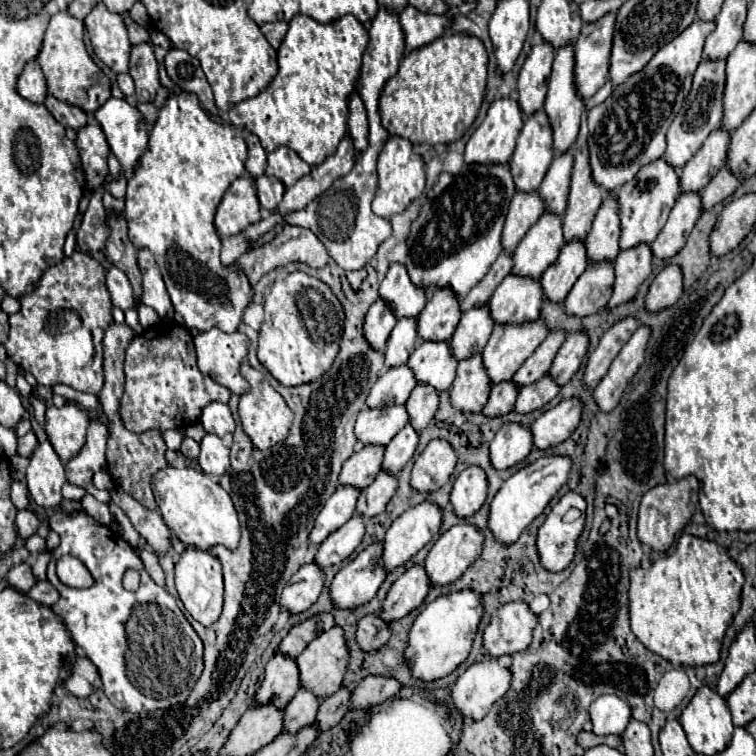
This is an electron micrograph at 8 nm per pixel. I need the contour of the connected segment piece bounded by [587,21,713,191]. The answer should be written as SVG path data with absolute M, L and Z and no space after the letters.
M693 21L671 43L661 47L647 67L631 75L623 85L613 87L611 97L587 113L589 123L589 163L593 181L613 191L631 181L643 165L657 161L665 153L665 133L683 107L691 89L691 79L701 63L705 37L713 31L713 23Z

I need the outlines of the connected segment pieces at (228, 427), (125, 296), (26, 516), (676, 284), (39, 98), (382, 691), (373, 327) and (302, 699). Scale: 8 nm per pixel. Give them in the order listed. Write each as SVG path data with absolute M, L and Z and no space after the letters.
M213 401L209 403L203 411L201 411L201 425L205 427L207 433L215 433L219 437L223 437L225 433L233 433L235 429L235 421L231 417L231 411L225 403Z
M111 265L107 269L107 281L105 283L107 283L107 289L109 289L109 295L111 295L113 305L121 307L123 311L135 307L129 279L127 279L127 275L121 269L117 269L115 265Z
M19 511L15 523L17 523L17 531L23 539L29 539L31 535L35 535L37 527L39 527L39 519L31 511Z
M677 265L665 267L651 283L649 293L645 297L645 309L649 313L659 313L661 309L667 309L669 305L675 305L677 299L683 293L683 281L681 281L681 269Z
M29 61L17 81L17 91L21 97L33 103L43 103L47 97L47 85L45 85L45 75L37 61Z
M369 675L353 689L353 701L351 701L349 709L351 711L355 711L355 709L369 709L371 705L383 703L389 697L397 695L399 689L401 689L401 685L395 679Z
M377 299L365 315L365 323L363 323L365 341L369 341L369 345L373 345L373 349L377 351L385 351L387 337L395 323L397 323L397 317L393 315L391 307L387 307L383 299Z
M299 689L297 695L291 699L291 703L285 707L283 733L285 729L289 729L289 733L297 733L301 725L313 725L319 705L321 701L313 693L309 693L307 689Z

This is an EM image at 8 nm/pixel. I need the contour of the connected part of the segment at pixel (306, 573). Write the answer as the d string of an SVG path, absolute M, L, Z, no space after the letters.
M309 563L301 567L285 585L279 597L279 607L281 611L287 611L291 615L303 613L317 601L321 589L323 589L323 571L315 563Z

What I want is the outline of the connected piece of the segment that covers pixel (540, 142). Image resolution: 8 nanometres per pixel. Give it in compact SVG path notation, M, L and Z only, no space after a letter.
M537 111L527 117L509 169L513 173L515 189L521 193L535 193L553 161L551 127L545 111Z

